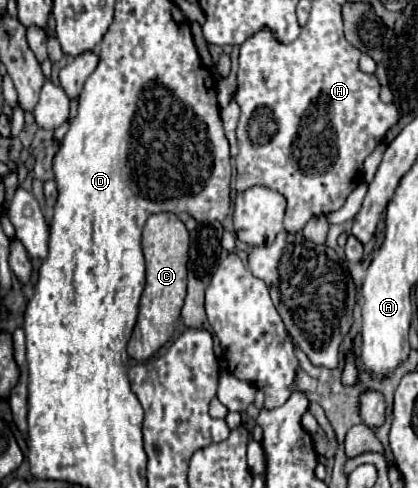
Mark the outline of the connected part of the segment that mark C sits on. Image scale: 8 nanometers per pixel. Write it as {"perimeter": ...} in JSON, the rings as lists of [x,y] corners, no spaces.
{"perimeter":[[[157,213],[147,219],[143,229],[146,284],[139,303],[139,319],[132,331],[131,341],[127,343],[130,358],[147,361],[173,337],[187,291],[187,253],[189,233],[175,213]]]}

